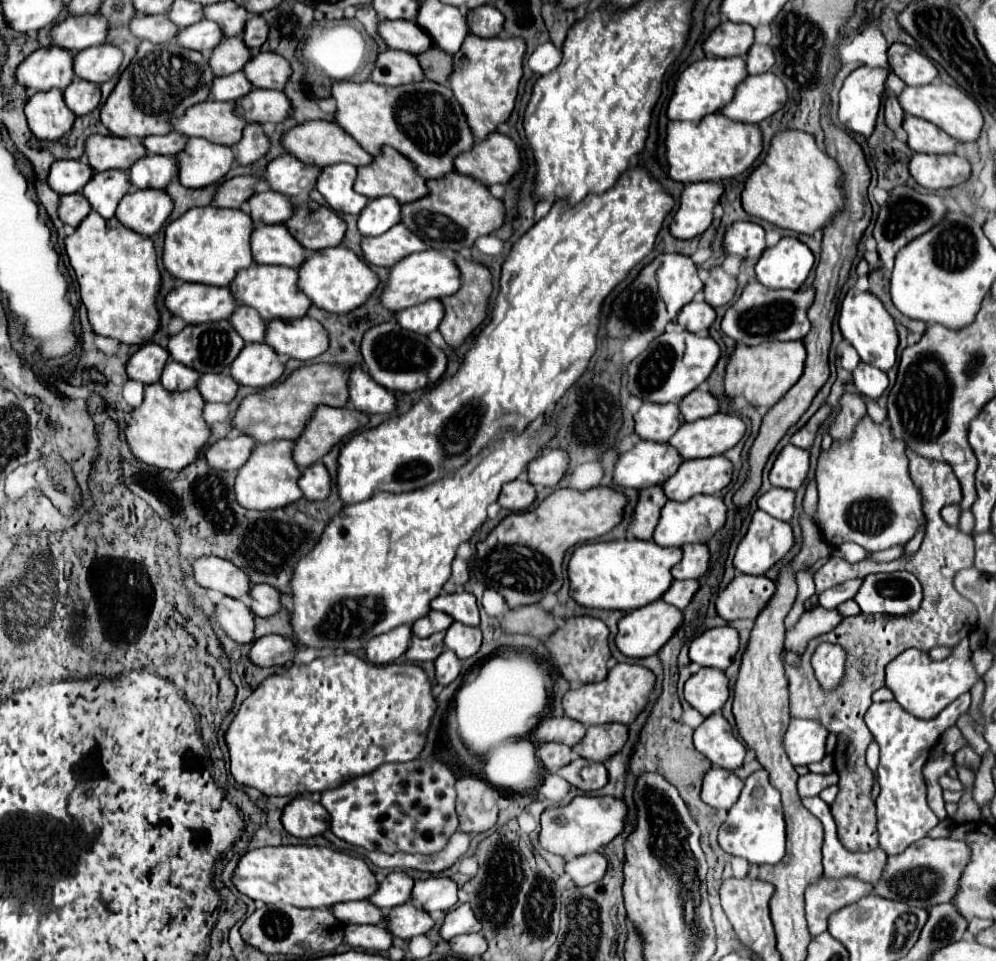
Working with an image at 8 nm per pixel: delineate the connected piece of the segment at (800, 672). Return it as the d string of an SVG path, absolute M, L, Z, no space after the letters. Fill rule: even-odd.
M926 508L926 518L928 518L928 524L926 524L926 534L924 534L924 540L922 540L922 546L916 554L910 556L902 556L898 560L892 560L892 562L886 562L886 564L876 564L872 566L870 562L856 562L856 564L848 564L844 560L838 560L838 558L832 558L828 564L824 564L814 580L816 580L816 594L822 594L824 590L832 588L834 584L840 584L844 580L850 580L854 578L856 574L868 574L868 572L890 572L890 570L906 570L906 572L912 572L922 588L924 588L924 600L920 604L920 608L912 614L906 614L906 616L866 616L866 614L860 614L860 616L848 616L844 618L832 632L828 632L826 636L818 636L814 638L806 652L802 654L802 662L800 666L790 666L790 664L784 664L784 670L786 670L786 678L788 678L788 684L790 684L790 716L792 718L810 718L810 720L818 720L822 722L822 726L836 734L838 738L838 744L836 744L836 750L834 750L834 770L836 774L840 776L840 782L838 782L838 796L834 800L834 804L830 806L832 808L832 816L836 820L836 826L838 826L838 838L840 842L848 848L848 850L854 850L854 852L868 852L868 850L874 850L876 848L876 842L878 842L878 836L876 836L876 818L874 818L874 800L872 800L872 786L874 786L874 774L872 770L866 766L864 762L864 752L868 748L868 744L872 742L872 734L870 730L866 728L864 724L864 714L868 710L868 706L872 704L872 692L882 688L884 686L884 668L890 660L894 660L898 654L902 654L904 650L908 648L918 648L922 652L930 652L934 646L956 646L964 636L968 636L972 632L972 628L976 626L978 622L978 614L976 614L976 608L970 600L966 600L964 596L960 596L952 584L952 578L958 570L966 568L966 566L974 566L975 558L975 544L972 536L966 536L958 526L948 526L942 516L940 516L940 510L936 508ZM822 642L830 642L830 644L840 644L846 652L846 666L844 666L844 680L830 692L826 692L816 680L814 680L814 670L810 666L810 658L812 658L812 652L816 650L818 644Z

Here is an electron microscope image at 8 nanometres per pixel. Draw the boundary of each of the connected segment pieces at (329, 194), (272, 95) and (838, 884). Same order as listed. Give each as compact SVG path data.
M334 164L322 168L316 188L326 198L326 202L334 212L360 214L368 198L354 192L354 180L356 180L356 166Z
M254 88L250 94L246 94L246 98L240 98L236 106L238 106L236 108L238 116L258 124L266 124L266 122L278 124L286 120L286 116L290 116L292 112L290 100L286 98L284 92L260 90L260 88Z
M820 876L806 888L806 922L810 936L826 932L826 920L830 912L840 910L842 906L848 906L870 892L872 884L858 878L830 880L826 876Z

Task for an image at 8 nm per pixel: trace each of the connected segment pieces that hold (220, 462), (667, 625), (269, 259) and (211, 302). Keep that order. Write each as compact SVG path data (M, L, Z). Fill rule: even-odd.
M233 429L224 440L218 440L206 450L206 460L218 470L238 470L242 464L246 464L256 444L258 442L254 438Z
M662 598L644 606L644 608L638 608L630 614L626 614L620 622L618 622L618 636L616 636L616 646L618 650L624 654L624 656L630 656L630 658L646 658L646 656L652 656L656 654L672 636L674 632L684 624L684 616L682 616L682 610L678 610L676 606L672 604L666 604Z
M284 224L260 226L252 234L252 256L258 264L300 268L306 260L306 248L294 240Z
M182 282L166 296L166 306L174 316L186 320L188 324L202 324L230 318L238 304L228 286L218 288Z

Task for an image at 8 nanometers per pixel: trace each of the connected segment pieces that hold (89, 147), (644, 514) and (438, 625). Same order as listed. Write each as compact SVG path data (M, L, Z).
M90 136L90 142L86 142L86 158L88 164L102 172L112 168L130 168L136 160L144 158L148 150L140 140L132 138L120 138L120 136Z
M650 486L644 488L640 492L634 516L632 516L632 524L630 524L630 532L640 538L640 540L650 540L652 532L660 520L660 510L664 508L664 504L668 502L662 486Z
M430 612L428 616L424 616L422 620L416 620L414 626L412 626L412 632L420 638L428 638L430 634L434 632L442 632L442 630L448 630L448 626L452 624L452 616L444 614L444 612Z

